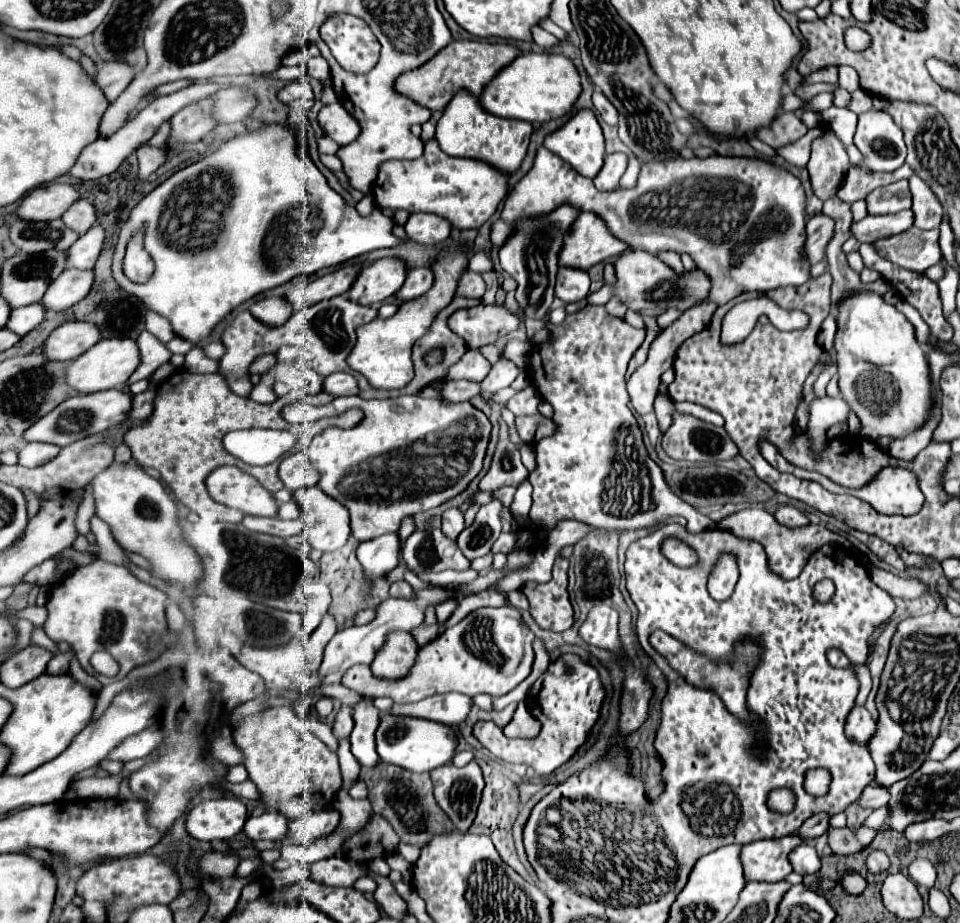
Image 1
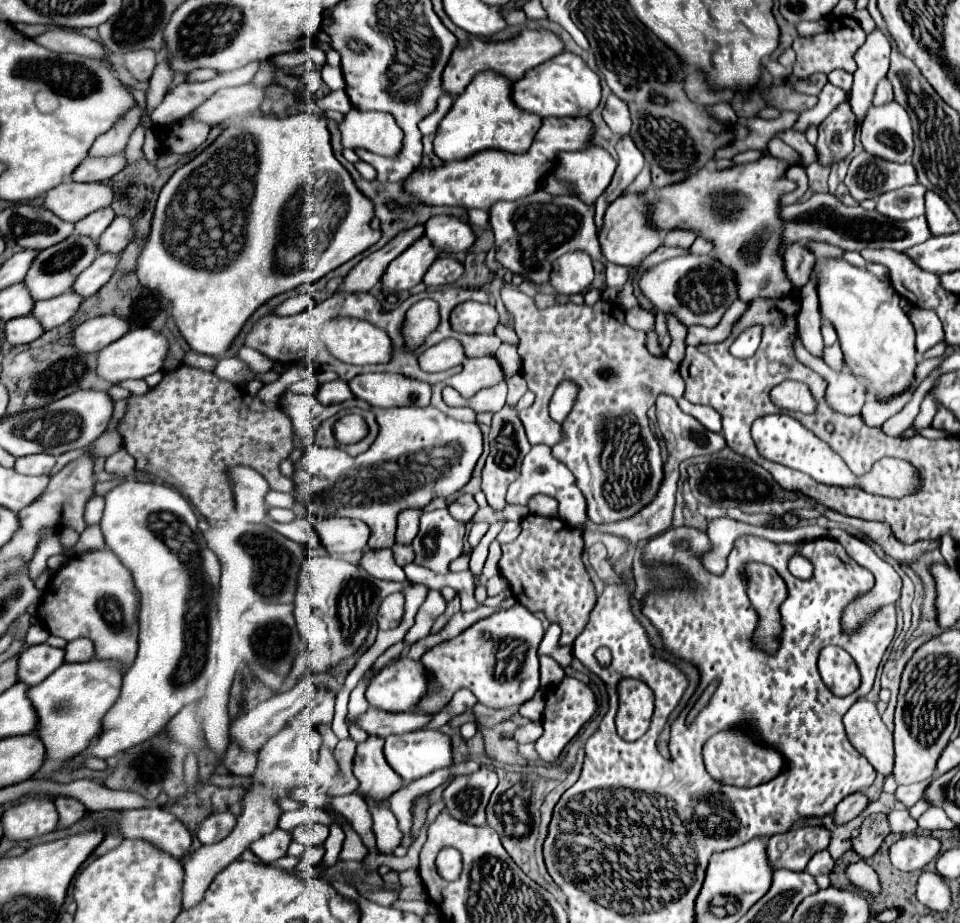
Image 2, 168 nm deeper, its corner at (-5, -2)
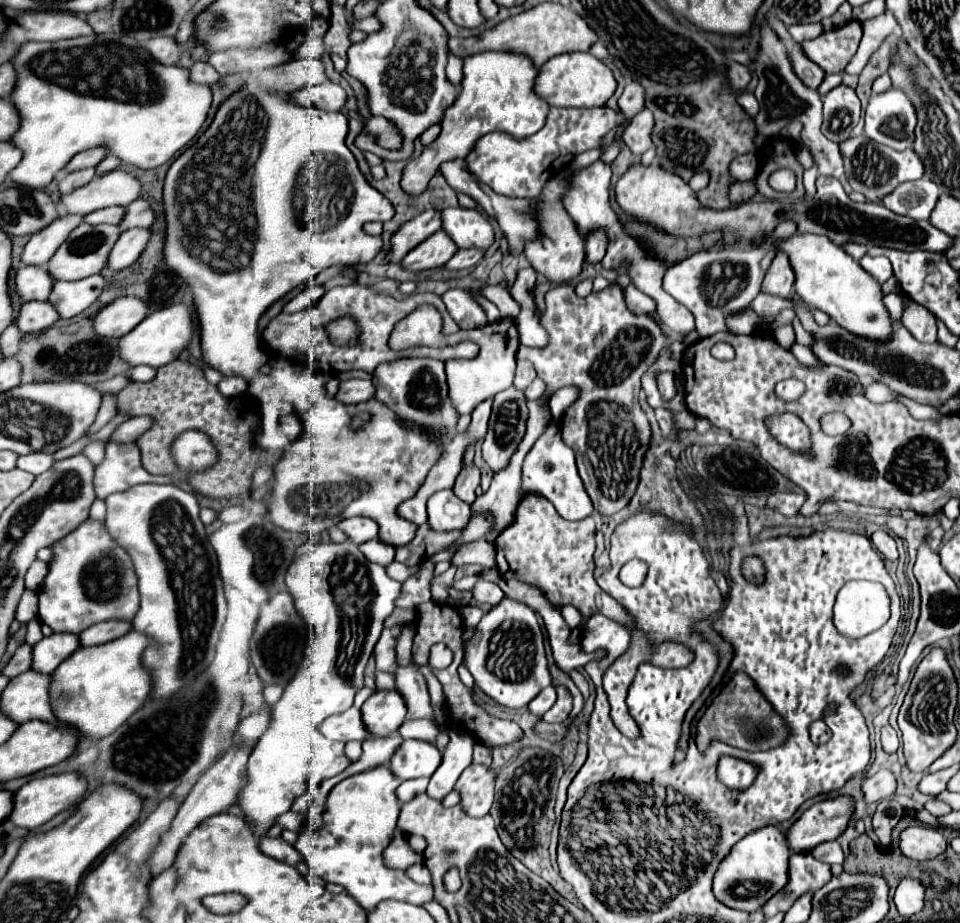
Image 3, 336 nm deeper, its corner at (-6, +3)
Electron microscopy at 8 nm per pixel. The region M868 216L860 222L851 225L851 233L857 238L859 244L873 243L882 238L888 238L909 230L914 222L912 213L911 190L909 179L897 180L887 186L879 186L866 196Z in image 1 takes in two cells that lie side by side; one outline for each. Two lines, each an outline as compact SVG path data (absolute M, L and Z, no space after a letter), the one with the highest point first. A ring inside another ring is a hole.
M909 179L897 180L887 186L879 186L866 196L868 214L883 215L911 209L912 197Z
M912 209L901 210L898 213L871 215L860 222L851 225L851 233L859 244L873 243L882 238L888 238L909 230L914 222Z

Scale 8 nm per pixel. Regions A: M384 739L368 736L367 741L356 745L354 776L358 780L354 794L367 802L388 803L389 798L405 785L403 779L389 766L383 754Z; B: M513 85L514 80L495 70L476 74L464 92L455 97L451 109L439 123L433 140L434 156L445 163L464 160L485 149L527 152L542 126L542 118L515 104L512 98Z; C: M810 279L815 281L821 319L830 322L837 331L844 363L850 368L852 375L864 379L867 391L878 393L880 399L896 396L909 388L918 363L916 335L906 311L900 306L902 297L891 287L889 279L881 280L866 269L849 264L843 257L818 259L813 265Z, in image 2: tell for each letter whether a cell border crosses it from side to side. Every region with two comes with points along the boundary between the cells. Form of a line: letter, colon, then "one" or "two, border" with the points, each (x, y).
A: one
B: one
C: one

